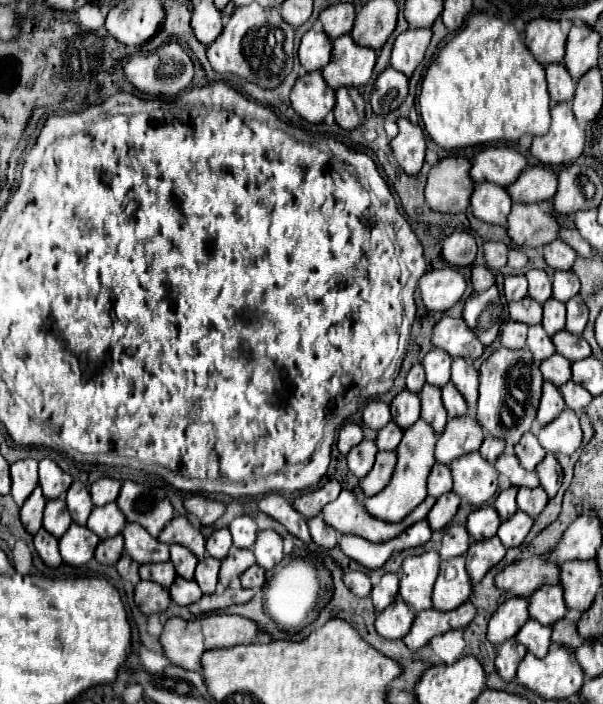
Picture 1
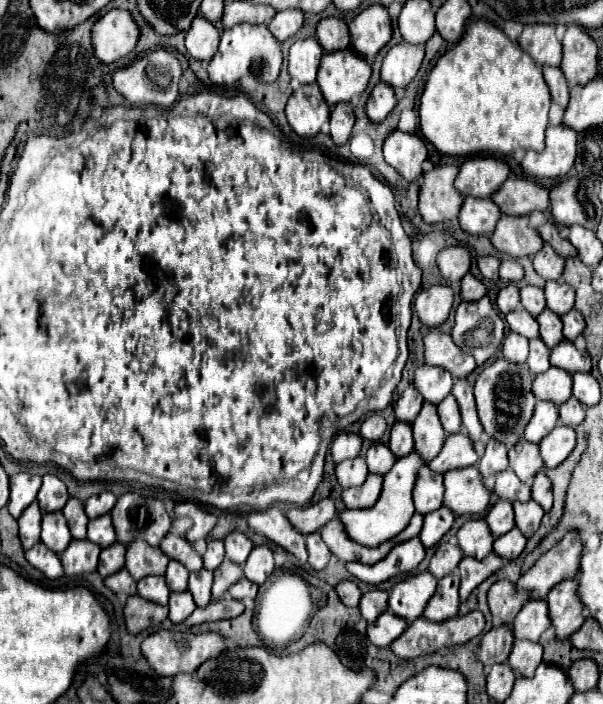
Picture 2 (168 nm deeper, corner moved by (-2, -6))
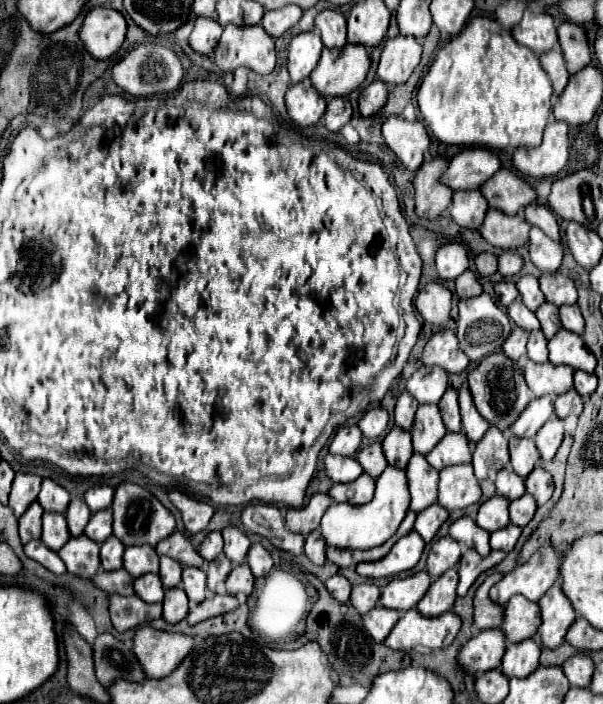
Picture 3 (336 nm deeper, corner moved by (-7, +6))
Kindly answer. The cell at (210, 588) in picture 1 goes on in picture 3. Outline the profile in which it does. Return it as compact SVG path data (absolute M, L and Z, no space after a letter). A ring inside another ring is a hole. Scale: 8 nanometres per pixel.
M187 566L187 568L183 568L183 582L181 582L181 586L183 586L183 590L189 596L189 602L199 604L201 600L205 600L207 574L201 568Z

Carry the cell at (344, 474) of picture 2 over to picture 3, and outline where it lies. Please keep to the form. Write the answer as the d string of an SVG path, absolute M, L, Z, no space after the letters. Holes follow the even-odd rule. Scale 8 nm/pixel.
M327 454L325 470L333 482L353 482L363 474L363 468L357 462L357 458L337 454Z

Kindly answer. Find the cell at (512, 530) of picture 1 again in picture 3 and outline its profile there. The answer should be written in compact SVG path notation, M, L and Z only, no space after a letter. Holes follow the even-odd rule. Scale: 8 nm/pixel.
M509 524L507 528L495 530L491 534L491 548L493 550L505 550L505 552L509 552L517 544L519 536L521 536L521 528L517 528L515 524Z

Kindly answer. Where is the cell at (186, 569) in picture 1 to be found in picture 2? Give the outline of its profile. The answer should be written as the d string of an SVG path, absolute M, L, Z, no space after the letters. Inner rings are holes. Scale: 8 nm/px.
M176 560L168 562L164 578L170 592L184 592L188 588L188 570L182 564L176 564Z

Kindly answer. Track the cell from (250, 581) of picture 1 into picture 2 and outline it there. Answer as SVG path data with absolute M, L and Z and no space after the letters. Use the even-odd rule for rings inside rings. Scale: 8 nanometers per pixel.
M240 578L228 592L230 592L230 596L232 596L234 600L246 600L246 598L254 600L254 598L258 596L258 586L252 584L252 582L246 580L246 578Z

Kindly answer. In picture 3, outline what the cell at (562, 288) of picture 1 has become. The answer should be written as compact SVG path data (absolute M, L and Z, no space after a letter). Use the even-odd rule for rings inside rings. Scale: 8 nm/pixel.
M559 272L557 274L543 274L539 278L539 282L541 282L541 290L543 290L547 302L553 302L557 306L577 302L577 288L569 276L559 274Z

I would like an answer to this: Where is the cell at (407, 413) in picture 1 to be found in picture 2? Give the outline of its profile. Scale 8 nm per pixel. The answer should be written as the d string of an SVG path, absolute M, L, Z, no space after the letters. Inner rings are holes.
M396 422L390 432L390 450L396 458L408 456L408 452L414 450L414 440L412 440L412 428L408 422Z

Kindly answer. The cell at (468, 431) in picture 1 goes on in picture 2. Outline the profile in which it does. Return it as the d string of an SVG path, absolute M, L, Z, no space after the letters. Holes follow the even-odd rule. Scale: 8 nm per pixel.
M458 432L458 434L450 434L444 440L444 446L442 446L440 454L428 466L434 472L444 474L444 472L454 470L454 468L474 466L476 462L478 462L478 456L476 456L476 452L472 448L470 438L464 432Z

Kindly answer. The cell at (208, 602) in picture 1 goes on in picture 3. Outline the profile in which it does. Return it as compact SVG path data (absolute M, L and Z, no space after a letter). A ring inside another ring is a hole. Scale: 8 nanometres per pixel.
M211 594L209 598L205 598L201 604L197 604L195 608L189 610L187 614L187 622L189 624L197 624L201 620L207 620L209 616L219 616L221 612L229 612L233 608L239 606L239 600L231 594Z

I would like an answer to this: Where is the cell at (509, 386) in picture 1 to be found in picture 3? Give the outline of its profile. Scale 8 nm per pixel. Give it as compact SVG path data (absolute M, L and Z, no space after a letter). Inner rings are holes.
M493 352L489 356L485 356L479 366L475 370L469 372L469 388L473 394L473 402L479 410L479 414L491 424L501 428L503 432L511 428L511 424L521 416L521 412L527 408L527 404L531 402L531 392L525 384L525 376L523 376L523 368L507 358L503 352Z

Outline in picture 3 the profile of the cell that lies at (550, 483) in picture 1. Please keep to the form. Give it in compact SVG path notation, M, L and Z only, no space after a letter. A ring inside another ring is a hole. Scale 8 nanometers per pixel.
M537 466L525 480L525 486L527 486L527 492L537 500L539 506L543 506L551 494L553 494L553 478L547 470L543 470L541 466Z

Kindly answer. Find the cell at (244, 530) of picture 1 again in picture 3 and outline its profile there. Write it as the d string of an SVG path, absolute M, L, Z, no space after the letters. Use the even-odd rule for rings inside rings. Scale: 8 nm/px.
M227 526L221 530L223 540L225 540L225 556L233 562L233 564L241 564L249 552L249 538L245 536L243 530L239 530L237 526Z

